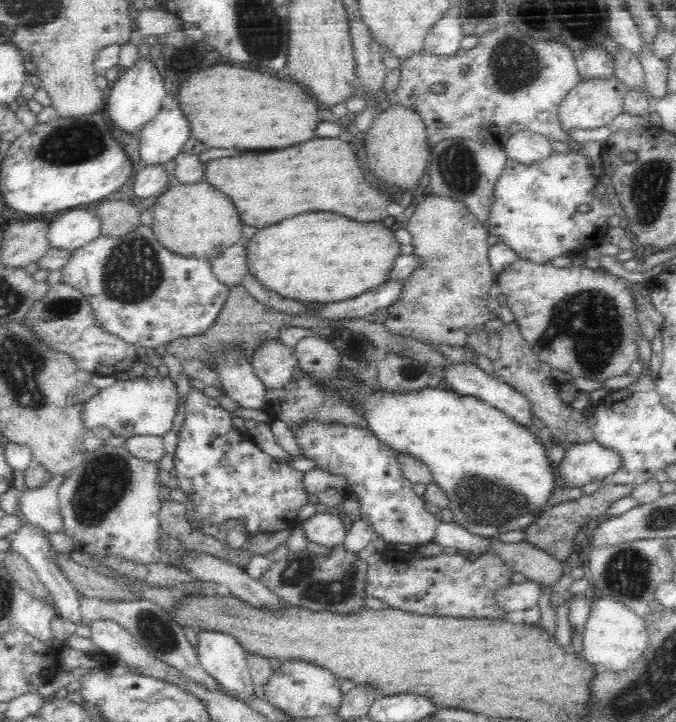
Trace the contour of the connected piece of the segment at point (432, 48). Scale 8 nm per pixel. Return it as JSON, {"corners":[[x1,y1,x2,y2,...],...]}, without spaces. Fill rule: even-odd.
{"corners":[[448,8,428,32,423,42,423,50,436,56,454,54,460,49,460,39,464,36,461,25,459,8]]}

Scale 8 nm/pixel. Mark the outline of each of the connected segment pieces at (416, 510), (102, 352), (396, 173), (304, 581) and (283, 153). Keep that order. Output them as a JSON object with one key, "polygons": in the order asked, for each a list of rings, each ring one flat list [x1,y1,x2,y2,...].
{"polygons":[[[309,421,304,425,290,426,290,429,302,449,301,456,315,461,314,470,324,470,329,474,348,478,350,484,348,493,356,494,360,499,360,511,356,514,370,520,374,532,382,536,387,543,410,544,415,547,433,541,439,521,426,510,424,499,414,493,413,484,404,478,396,453,383,444,368,428,354,425,324,425,324,423]],[[62,281,54,283,46,296,34,302,34,306,22,318,22,323,26,323,36,335,40,335,52,349,72,355,78,368,92,375,115,376,119,372,125,372,139,360,136,346,98,327,88,299,78,289]],[[400,104,389,105,387,110,375,118,363,140,368,152,371,176,374,175,374,178,384,180,386,184,396,186,406,193,413,192,431,160,426,125,422,117,412,108]],[[344,543,334,545,328,556,308,552,308,549,289,552,285,558,272,564,269,570,258,580,266,585,280,599,288,604,320,612,328,610,338,614,352,614,368,608,365,604,367,569,370,561,362,560,358,553,350,552]],[[314,138,304,144,284,148,284,150,216,158,205,163,203,180,228,195,242,219,242,224,255,226,256,229,268,224,276,224,288,216,296,216,310,210,336,212,360,222,381,222,389,216,388,205,394,202,392,199,394,194,378,190,372,182,364,178,356,152,352,152,350,144,340,138]]]}

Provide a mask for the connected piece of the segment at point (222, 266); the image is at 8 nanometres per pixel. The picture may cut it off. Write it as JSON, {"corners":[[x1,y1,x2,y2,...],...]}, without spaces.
{"corners":[[242,239,223,250,218,258,211,261,212,273,220,283,230,288,240,285,248,270,246,258,246,241]]}

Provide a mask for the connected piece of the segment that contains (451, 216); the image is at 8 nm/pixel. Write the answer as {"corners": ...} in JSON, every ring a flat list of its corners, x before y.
{"corners":[[429,193,416,202,416,210,408,212,406,216,407,230,412,235,413,253,420,257,422,266,404,280,402,294,399,300,387,307,383,325,390,332,419,340,434,348,438,345,467,347,467,336,471,332,482,331,483,324,493,315,487,301,490,300,489,292,497,282,498,273,492,270,488,261,487,252,491,246,487,238,490,235,478,217,458,199]]}

